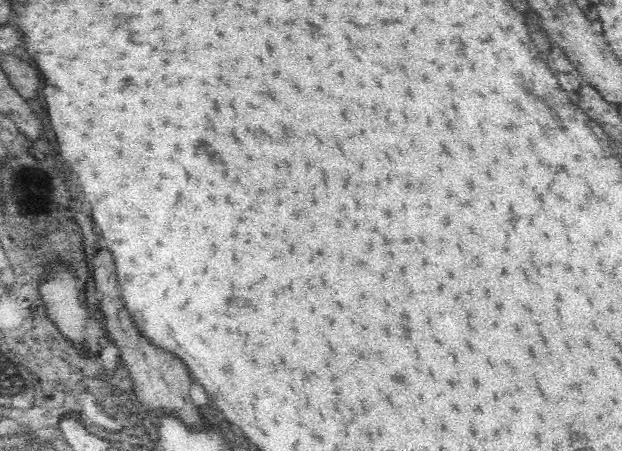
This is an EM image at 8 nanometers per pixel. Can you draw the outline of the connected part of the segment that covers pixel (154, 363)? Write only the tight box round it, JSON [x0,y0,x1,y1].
[92,248,203,425]

